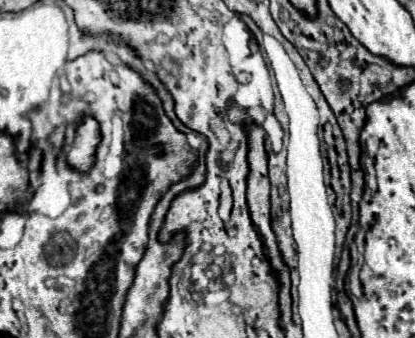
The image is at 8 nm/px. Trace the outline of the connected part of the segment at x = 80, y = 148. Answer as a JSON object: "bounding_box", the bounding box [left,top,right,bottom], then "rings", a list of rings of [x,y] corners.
{"bounding_box":[65,116,101,172],"rings":[[[81,116],[75,130],[75,138],[65,154],[67,166],[71,166],[77,172],[89,172],[95,164],[95,152],[99,142],[101,142],[99,122],[93,116]]]}

